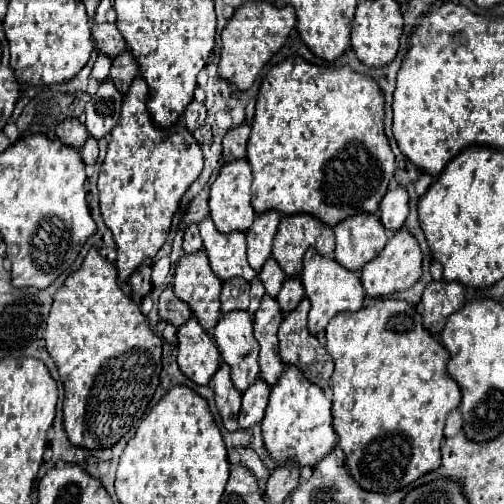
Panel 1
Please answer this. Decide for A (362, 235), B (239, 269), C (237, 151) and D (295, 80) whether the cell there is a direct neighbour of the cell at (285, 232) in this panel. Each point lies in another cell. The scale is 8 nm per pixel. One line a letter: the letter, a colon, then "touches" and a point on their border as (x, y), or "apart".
A: touches (334, 240)
B: apart
C: apart
D: touches (312, 216)

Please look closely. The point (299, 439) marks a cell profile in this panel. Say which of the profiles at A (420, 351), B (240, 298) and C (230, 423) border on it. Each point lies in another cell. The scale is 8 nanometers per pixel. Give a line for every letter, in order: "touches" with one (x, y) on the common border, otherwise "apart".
A: touches (332, 421)
B: apart
C: apart

